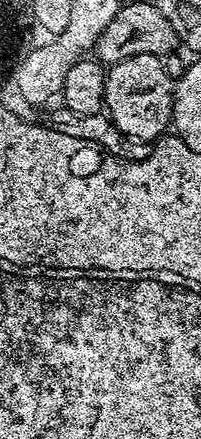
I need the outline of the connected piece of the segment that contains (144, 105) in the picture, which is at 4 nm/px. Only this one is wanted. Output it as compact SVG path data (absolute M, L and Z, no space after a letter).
M140 54L109 65L104 108L111 122L125 136L132 140L157 141L171 127L174 114L174 84L165 72L163 61L156 56Z

